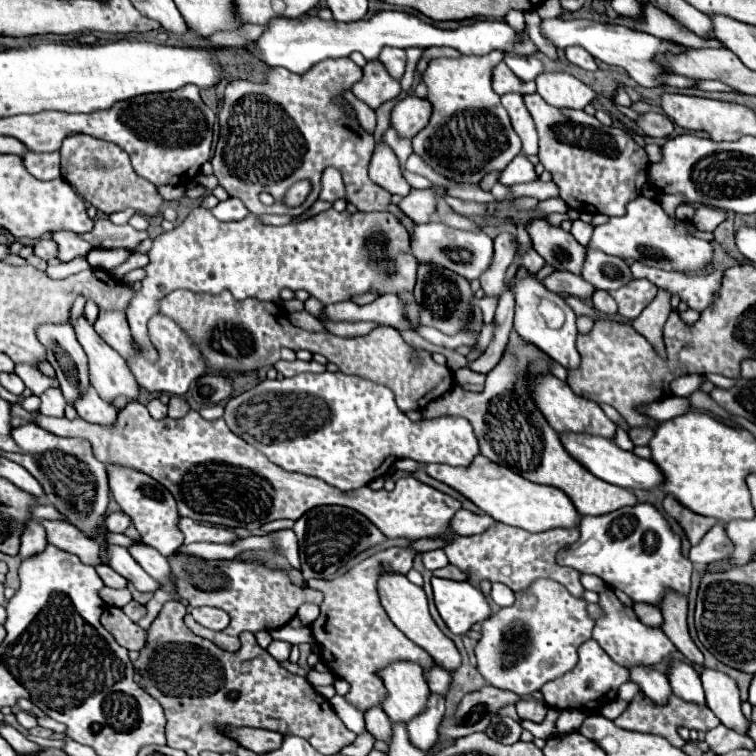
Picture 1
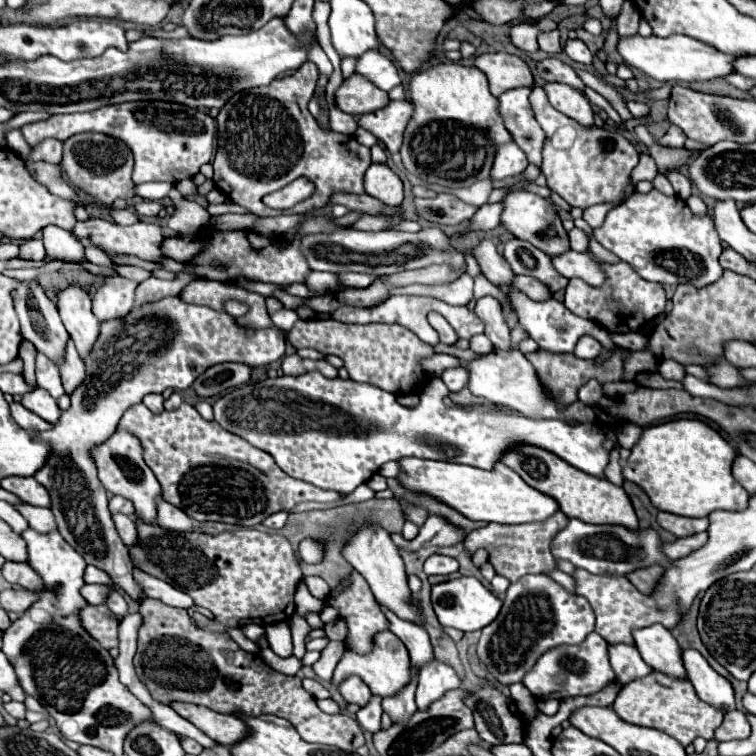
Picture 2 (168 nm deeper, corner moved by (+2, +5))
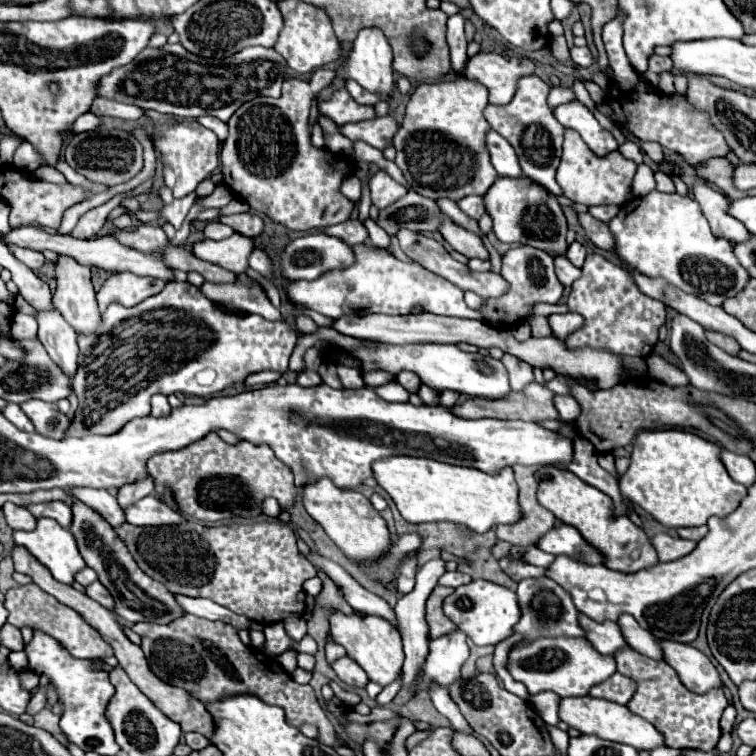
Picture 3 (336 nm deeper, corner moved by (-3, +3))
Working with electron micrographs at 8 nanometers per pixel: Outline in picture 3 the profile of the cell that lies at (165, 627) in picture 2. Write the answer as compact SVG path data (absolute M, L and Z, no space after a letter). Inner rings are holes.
M182 615L168 625L156 623L136 623L132 629L142 637L142 651L148 659L150 669L158 679L180 687L194 695L194 699L202 703L220 701L224 697L234 695L254 695L260 697L268 705L278 705L286 713L286 723L300 729L302 725L314 725L318 729L318 739L330 747L344 747L344 741L332 727L326 711L316 699L310 685L298 685L284 667L262 653L260 649L252 649L244 645L238 637L238 629L222 623L208 621L196 615Z

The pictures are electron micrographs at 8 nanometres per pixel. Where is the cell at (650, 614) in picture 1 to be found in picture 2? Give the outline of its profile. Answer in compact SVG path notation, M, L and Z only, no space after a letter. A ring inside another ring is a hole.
M651 625L633 631L635 647L649 667L665 671L669 677L685 677L685 667L681 661L681 647L675 637L663 629L663 625Z

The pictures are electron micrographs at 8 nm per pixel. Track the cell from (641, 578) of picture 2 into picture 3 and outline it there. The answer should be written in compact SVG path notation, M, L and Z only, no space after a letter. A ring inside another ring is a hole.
M556 465L540 467L534 473L534 477L538 481L540 505L552 511L556 519L576 527L588 543L600 549L606 555L606 567L614 571L622 571L622 573L636 573L636 571L654 567L658 563L658 555L650 539L646 537L644 529L634 525L626 515L614 515L614 503L606 493L584 483L572 471L556 467Z

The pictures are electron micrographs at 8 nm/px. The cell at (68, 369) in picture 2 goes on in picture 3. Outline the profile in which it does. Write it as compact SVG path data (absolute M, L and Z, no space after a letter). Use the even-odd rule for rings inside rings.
M48 311L38 315L38 341L48 351L50 359L70 375L74 377L74 371L78 369L78 335L76 331L64 321L64 317L58 311Z

